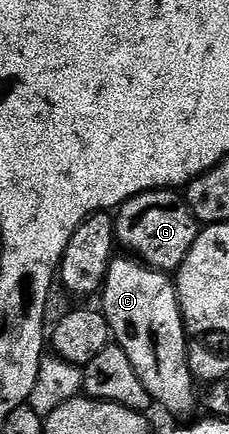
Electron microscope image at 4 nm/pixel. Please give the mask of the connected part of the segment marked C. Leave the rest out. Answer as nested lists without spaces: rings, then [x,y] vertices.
[[[134,257],[119,258],[112,258],[101,288],[101,298],[103,297],[101,310],[111,326],[111,338],[123,350],[125,357],[129,357],[129,365],[133,365],[133,373],[137,373],[141,385],[145,385],[152,400],[175,415],[183,415],[194,403],[197,403],[197,391],[195,395],[197,381],[191,376],[189,369],[187,356],[189,332],[183,325],[174,278],[168,272],[156,271],[154,267],[149,267]]]

